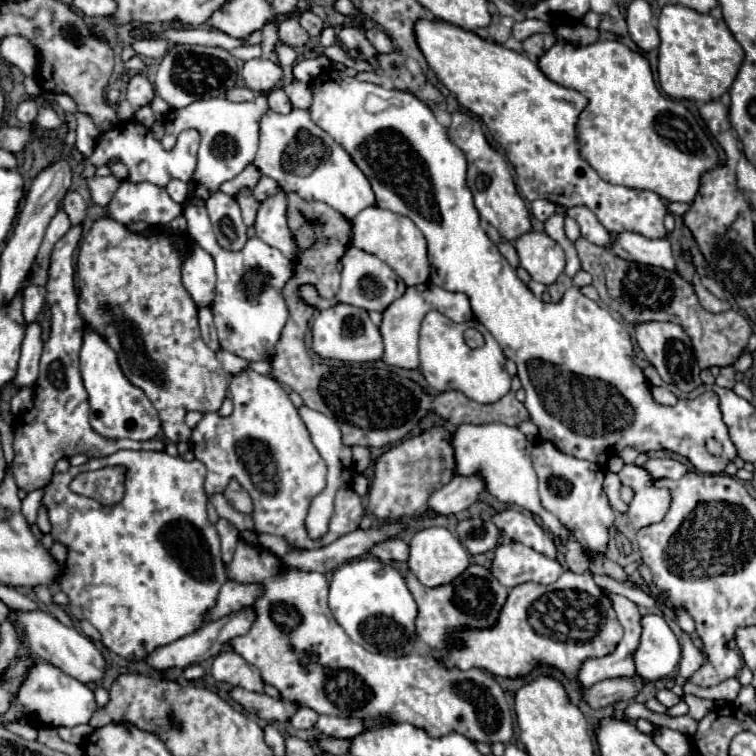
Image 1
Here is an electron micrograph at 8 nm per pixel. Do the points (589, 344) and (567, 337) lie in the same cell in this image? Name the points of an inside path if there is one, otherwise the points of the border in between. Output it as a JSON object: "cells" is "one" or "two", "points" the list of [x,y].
{"cells":"one","points":[[578,342]]}

